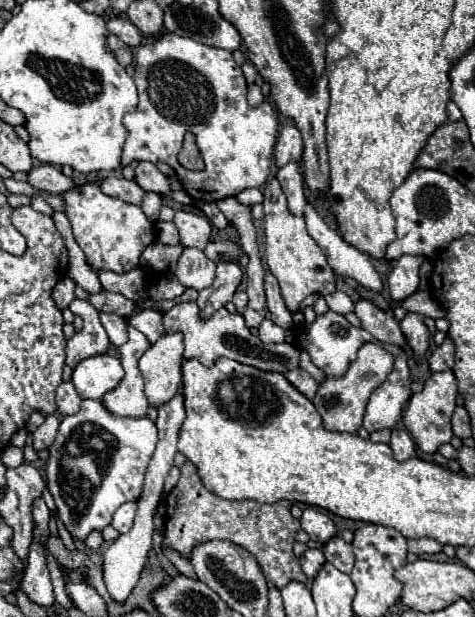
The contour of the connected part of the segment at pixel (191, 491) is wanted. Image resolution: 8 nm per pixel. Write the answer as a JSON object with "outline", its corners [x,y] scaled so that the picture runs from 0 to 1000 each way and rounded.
{"outline":[[[392,747],[379,760],[379,780],[366,789],[354,822],[349,822],[349,848],[345,848],[345,890],[366,890],[383,903],[400,903],[404,890],[421,880],[446,877],[446,874],[476,874],[509,890],[518,890],[547,916],[564,951],[594,955],[611,942],[648,945],[648,935],[640,932],[632,909],[623,906],[615,883],[623,877],[623,864],[632,857],[632,844],[611,835],[611,815],[585,812],[573,818],[543,815],[543,812],[476,812],[438,793],[429,793],[429,783],[417,770],[417,760],[404,747]]]}

